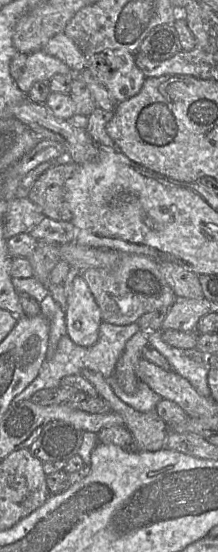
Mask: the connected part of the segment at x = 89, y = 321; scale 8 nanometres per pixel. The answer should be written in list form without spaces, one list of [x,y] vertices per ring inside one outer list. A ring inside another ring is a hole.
[[[78,275],[72,282],[67,296],[66,335],[76,345],[91,347],[99,338],[101,311],[83,277]]]

